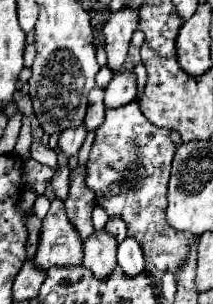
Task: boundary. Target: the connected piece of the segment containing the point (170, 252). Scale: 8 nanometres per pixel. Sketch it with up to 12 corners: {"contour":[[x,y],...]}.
{"contour":[[137,101],[107,109],[87,187],[155,283],[195,235],[165,219],[177,149]]}

